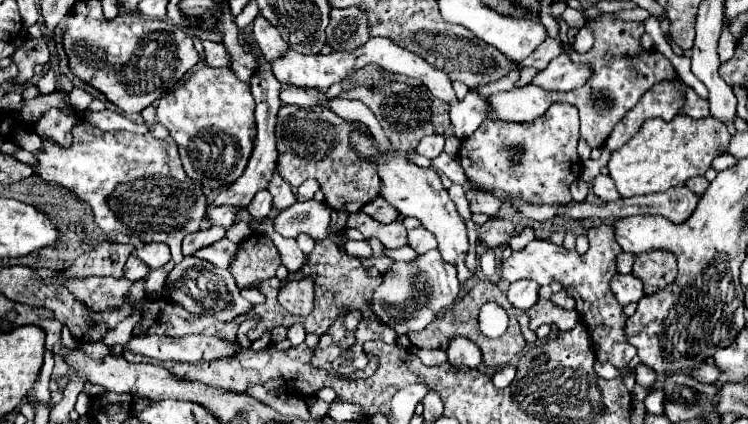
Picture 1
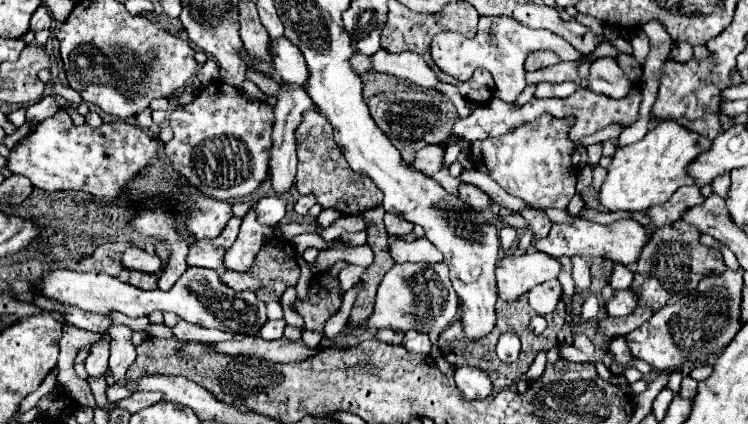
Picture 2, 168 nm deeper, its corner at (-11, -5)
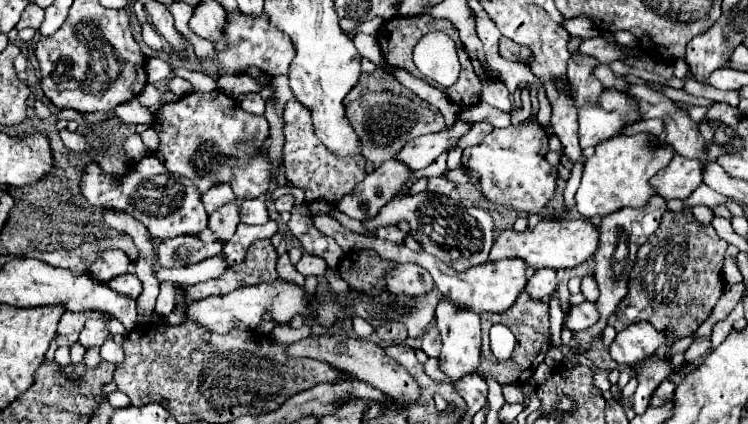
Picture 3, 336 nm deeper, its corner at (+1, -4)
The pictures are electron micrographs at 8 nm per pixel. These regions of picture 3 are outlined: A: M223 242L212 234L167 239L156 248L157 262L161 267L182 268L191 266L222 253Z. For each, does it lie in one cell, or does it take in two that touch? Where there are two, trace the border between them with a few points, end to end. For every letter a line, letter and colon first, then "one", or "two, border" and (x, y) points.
A: one

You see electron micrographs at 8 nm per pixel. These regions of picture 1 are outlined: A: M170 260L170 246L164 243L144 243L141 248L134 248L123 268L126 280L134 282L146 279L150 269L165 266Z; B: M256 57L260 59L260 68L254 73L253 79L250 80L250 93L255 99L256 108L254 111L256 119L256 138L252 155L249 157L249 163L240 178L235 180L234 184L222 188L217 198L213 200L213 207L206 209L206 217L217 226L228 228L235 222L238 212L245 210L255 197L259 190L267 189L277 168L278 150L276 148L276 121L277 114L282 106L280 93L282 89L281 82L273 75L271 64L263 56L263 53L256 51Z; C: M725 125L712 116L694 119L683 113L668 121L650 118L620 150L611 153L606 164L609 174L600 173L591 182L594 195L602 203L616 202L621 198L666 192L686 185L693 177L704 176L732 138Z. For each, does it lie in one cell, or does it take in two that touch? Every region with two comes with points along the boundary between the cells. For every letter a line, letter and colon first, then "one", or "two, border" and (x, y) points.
A: two, border (132, 254), (141, 261), (149, 269)
B: two, border (212, 207), (230, 204), (245, 208)
C: two, border (607, 175), (612, 179), (621, 197)

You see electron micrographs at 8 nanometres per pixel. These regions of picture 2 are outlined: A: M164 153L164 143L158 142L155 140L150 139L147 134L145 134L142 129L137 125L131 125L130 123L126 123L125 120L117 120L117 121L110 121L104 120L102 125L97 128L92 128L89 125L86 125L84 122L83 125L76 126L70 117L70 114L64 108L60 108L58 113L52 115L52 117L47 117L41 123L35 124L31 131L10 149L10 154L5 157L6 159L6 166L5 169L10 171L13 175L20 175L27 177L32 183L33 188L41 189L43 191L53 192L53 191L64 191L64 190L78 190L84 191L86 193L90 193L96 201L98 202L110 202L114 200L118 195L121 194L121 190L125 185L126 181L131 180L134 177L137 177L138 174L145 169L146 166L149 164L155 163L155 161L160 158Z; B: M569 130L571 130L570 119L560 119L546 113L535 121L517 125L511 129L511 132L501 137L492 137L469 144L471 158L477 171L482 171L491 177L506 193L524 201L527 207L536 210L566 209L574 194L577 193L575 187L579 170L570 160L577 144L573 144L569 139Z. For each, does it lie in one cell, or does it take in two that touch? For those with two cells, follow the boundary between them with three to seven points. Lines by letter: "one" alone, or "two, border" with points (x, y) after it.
A: one
B: one

